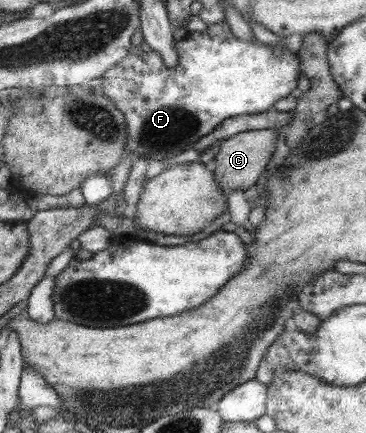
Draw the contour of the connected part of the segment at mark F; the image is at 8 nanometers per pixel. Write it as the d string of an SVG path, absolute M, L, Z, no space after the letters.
M223 20L219 23L207 25L205 33L199 31L188 32L184 38L178 42L175 42L176 50L179 51L179 64L171 69L162 68L162 63L159 61L158 52L154 52L154 50L146 52L141 51L138 53L138 55L129 53L128 56L126 56L126 58L120 62L120 64L115 65L114 69L107 71L102 79L103 83L101 86L101 93L114 102L115 105L123 111L124 115L126 115L126 118L128 119L127 151L132 151L132 155L136 155L136 158L144 157L144 159L148 160L157 159L158 161L165 160L166 162L169 162L171 159L174 159L176 155L180 155L180 153L192 148L194 143L198 142L198 139L201 139L204 137L204 135L208 135L208 133L218 127L218 125L220 125L224 119L228 119L228 117L236 117L236 115L252 115L254 113L267 111L269 108L274 106L276 101L283 100L284 97L291 95L296 91L296 80L298 78L298 71L301 69L301 62L299 55L297 53L293 53L294 45L286 47L285 42L288 43L288 39L286 37L280 37L278 43L272 46L264 45L257 41L254 37L252 37L249 41L239 40L234 37L232 33L230 33L228 24Z

